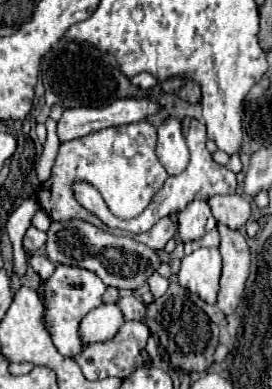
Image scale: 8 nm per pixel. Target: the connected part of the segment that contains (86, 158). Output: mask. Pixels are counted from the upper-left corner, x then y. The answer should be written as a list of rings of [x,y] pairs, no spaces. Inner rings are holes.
[[[129,123],[123,127],[109,127],[95,131],[93,135],[85,135],[81,139],[71,139],[61,143],[61,153],[55,159],[51,187],[41,187],[37,193],[39,207],[53,219],[53,221],[69,221],[69,219],[83,219],[99,229],[111,231],[107,225],[99,221],[97,215],[83,209],[75,195],[71,195],[71,179],[87,179],[93,181],[97,191],[103,195],[103,201],[111,209],[111,213],[119,219],[133,219],[143,213],[143,209],[151,203],[155,193],[163,187],[165,179],[169,177],[163,165],[155,155],[157,143],[157,129],[149,123]]]

